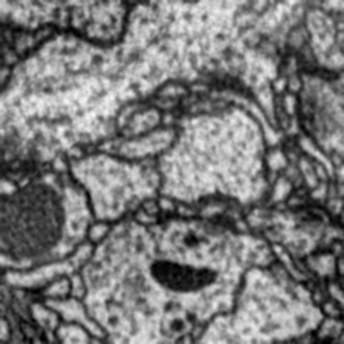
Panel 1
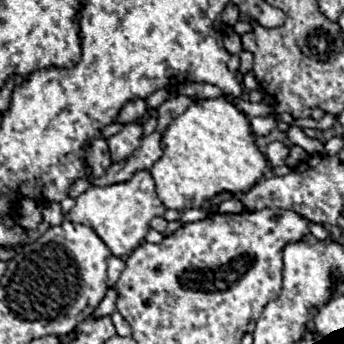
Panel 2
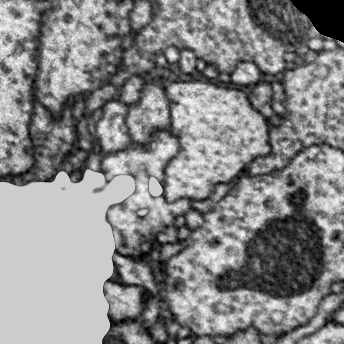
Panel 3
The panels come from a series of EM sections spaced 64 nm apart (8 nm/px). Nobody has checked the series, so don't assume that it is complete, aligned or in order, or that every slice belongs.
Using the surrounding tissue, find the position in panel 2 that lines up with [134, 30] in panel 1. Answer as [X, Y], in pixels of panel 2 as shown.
[87, 44]

